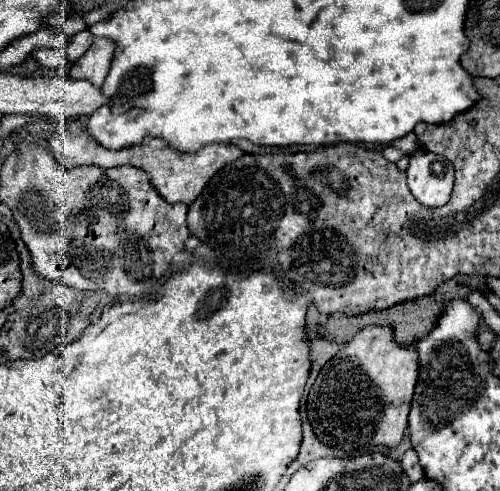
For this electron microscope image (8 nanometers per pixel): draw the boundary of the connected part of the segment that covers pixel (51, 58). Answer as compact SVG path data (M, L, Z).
M41 48L33 52L33 58L45 66L45 68L63 68L67 64L65 60L65 52L63 50L55 50L55 48Z

